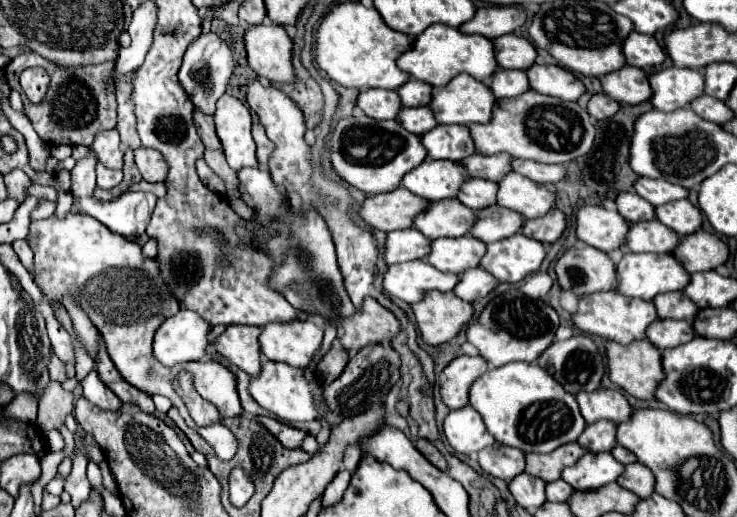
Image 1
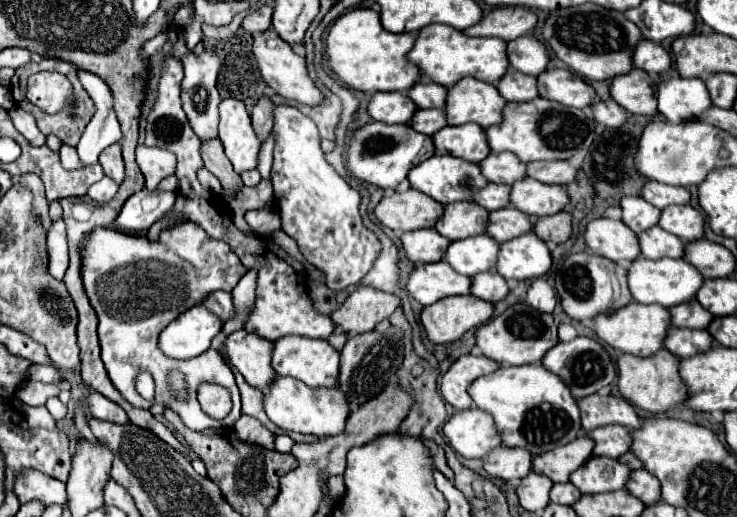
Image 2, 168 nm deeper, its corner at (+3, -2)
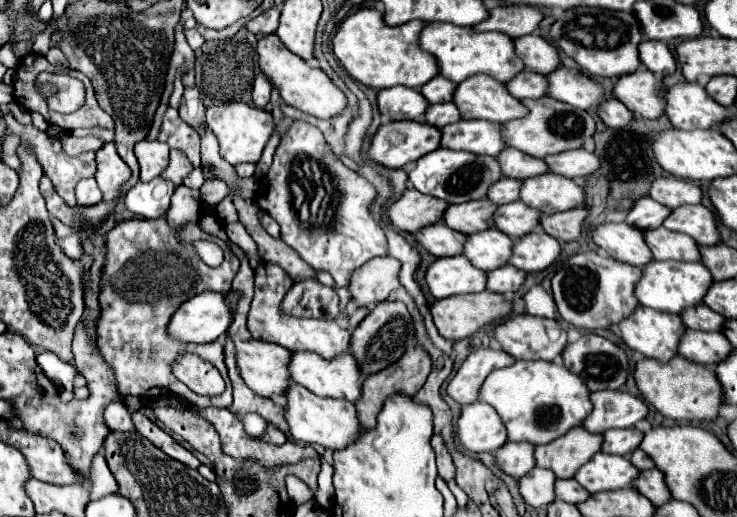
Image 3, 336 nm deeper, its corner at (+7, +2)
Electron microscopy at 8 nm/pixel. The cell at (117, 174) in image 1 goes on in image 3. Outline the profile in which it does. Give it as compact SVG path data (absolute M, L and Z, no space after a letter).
M94 178L78 182L78 186L76 186L76 202L80 206L92 206L92 204L98 204L100 200L102 200L102 194L100 194L100 188L98 188Z

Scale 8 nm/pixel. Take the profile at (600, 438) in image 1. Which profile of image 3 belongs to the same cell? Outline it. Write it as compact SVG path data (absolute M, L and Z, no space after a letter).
M624 428L624 430L606 430L604 432L604 444L602 452L606 454L620 454L626 456L634 452L642 442L642 432L636 428Z

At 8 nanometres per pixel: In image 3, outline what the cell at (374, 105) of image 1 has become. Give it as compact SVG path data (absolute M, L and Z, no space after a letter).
M392 86L378 90L378 110L392 120L420 120L428 108L426 98L408 86Z

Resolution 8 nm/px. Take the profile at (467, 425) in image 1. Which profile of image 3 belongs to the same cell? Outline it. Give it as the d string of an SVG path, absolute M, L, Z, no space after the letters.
M484 402L462 406L456 428L458 444L468 452L494 452L506 442L506 428L500 416Z

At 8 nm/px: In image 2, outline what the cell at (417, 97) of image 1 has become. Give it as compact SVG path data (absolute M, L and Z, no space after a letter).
M418 82L410 88L408 94L416 102L418 108L444 108L448 90L440 84L434 84L434 82L430 82L430 84Z

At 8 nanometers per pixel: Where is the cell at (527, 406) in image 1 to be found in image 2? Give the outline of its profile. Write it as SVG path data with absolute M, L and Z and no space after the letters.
M542 364L502 366L500 370L474 380L470 396L478 408L494 416L504 446L526 448L532 456L572 442L582 430L580 410L568 386Z

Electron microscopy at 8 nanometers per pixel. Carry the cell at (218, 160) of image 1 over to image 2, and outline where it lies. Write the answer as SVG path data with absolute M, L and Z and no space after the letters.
M262 180L258 186L254 188L242 188L238 192L238 196L228 202L232 208L232 222L238 230L242 230L248 236L258 236L252 228L248 228L246 220L244 220L244 212L250 208L262 208L262 206L270 206L272 204L272 184L270 180Z

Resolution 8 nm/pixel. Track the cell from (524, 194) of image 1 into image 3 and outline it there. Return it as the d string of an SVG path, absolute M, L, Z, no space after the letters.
M546 172L522 180L520 200L542 214L554 214L584 206L584 190L574 180Z

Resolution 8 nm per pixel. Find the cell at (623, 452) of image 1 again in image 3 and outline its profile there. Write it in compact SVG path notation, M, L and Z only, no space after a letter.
M640 448L634 450L634 452L628 456L628 460L630 460L638 470L650 470L650 468L654 468L652 458L650 458L646 452L642 452Z

